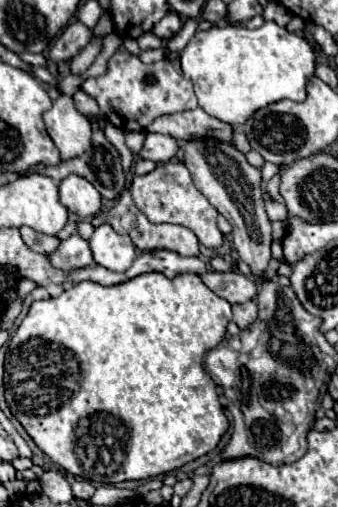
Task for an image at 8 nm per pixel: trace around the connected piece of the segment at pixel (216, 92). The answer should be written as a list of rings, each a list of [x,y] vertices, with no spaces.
[[[266,21],[262,27],[216,27],[198,31],[180,55],[184,79],[194,85],[198,105],[212,117],[244,125],[246,119],[280,99],[304,101],[306,81],[314,75],[314,51],[308,41],[296,33]]]

